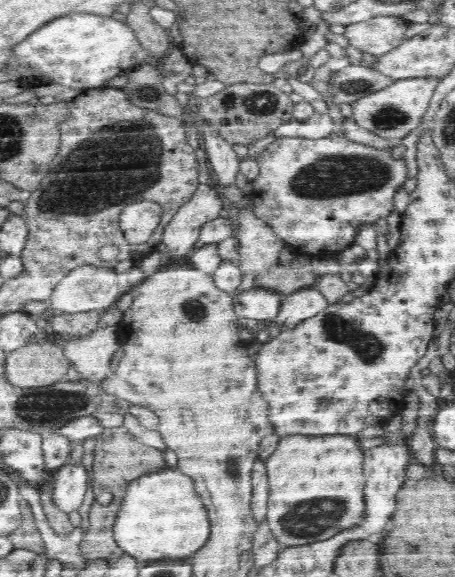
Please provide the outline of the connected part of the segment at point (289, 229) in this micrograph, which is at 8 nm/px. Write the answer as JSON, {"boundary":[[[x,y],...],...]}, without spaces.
{"boundary":[[[332,133],[326,138],[276,138],[255,161],[259,175],[251,180],[252,211],[282,238],[287,248],[299,259],[328,259],[353,244],[359,226],[388,218],[394,206],[396,191],[406,182],[408,169],[402,158],[396,160],[390,150],[366,146]]]}

